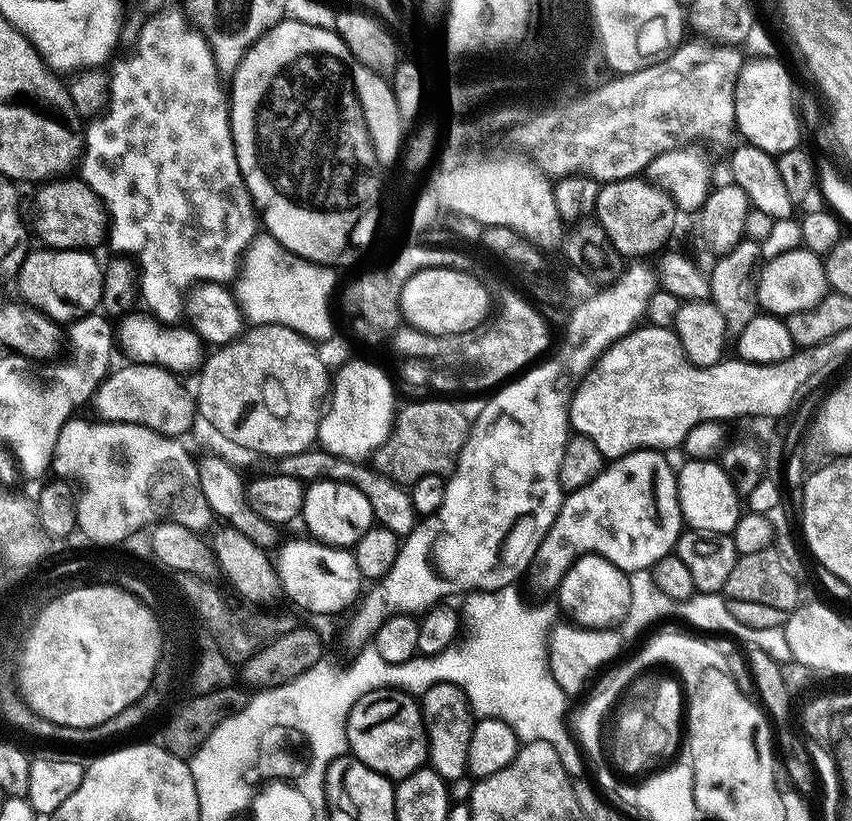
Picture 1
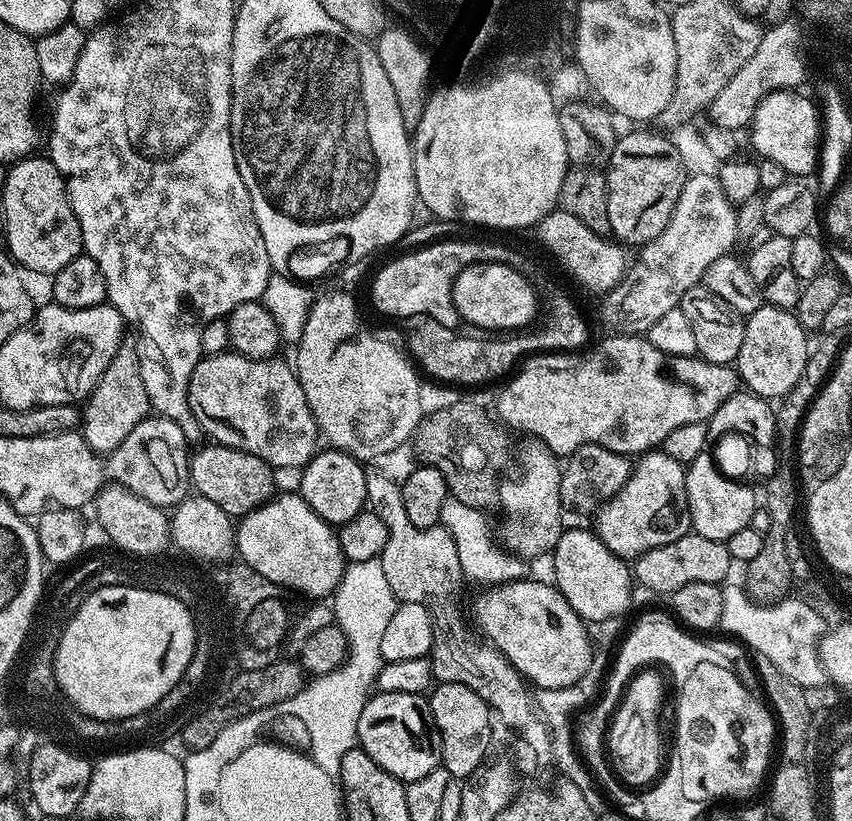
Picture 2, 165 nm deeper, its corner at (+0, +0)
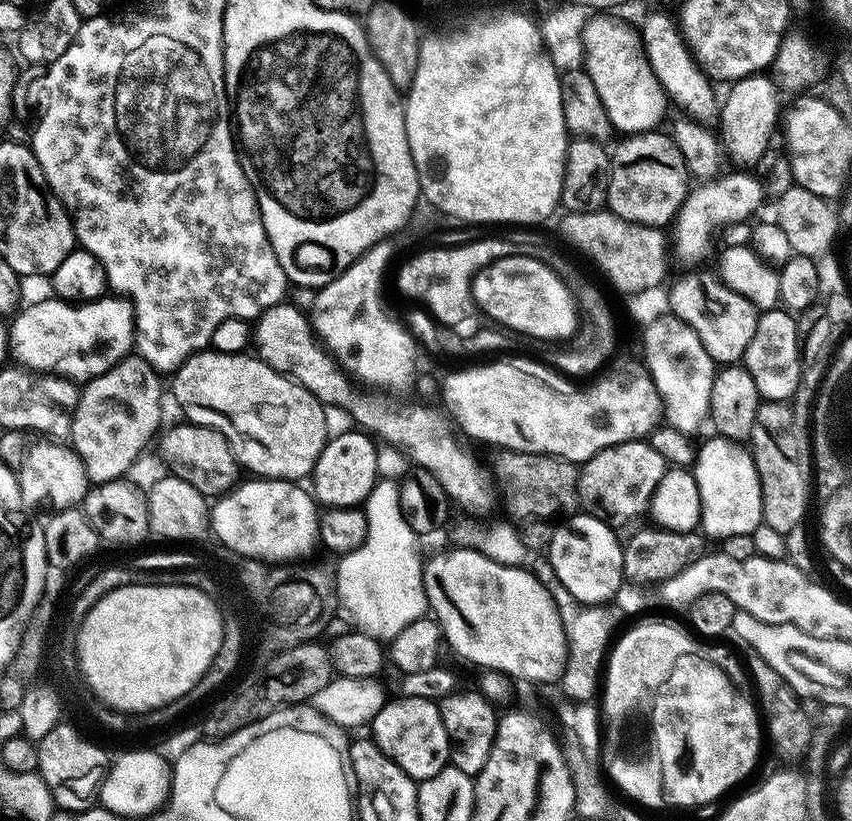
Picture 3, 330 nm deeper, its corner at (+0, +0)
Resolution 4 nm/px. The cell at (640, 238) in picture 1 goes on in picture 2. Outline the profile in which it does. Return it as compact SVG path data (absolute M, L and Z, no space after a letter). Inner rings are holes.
M628 132L617 139L606 165L611 235L621 245L654 242L670 222L686 179L684 156L656 132Z

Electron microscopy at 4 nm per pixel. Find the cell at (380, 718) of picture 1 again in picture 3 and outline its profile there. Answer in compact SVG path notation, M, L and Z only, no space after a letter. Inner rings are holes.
M403 694L397 696L397 700L389 699L382 710L378 710L370 725L370 736L382 754L389 756L405 774L419 782L449 767L452 743L448 741L446 726L442 726L437 701Z

